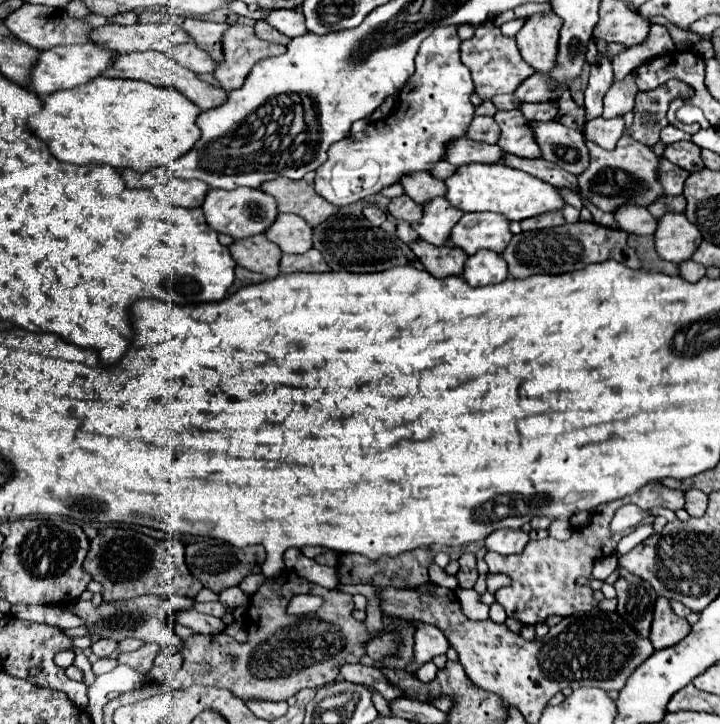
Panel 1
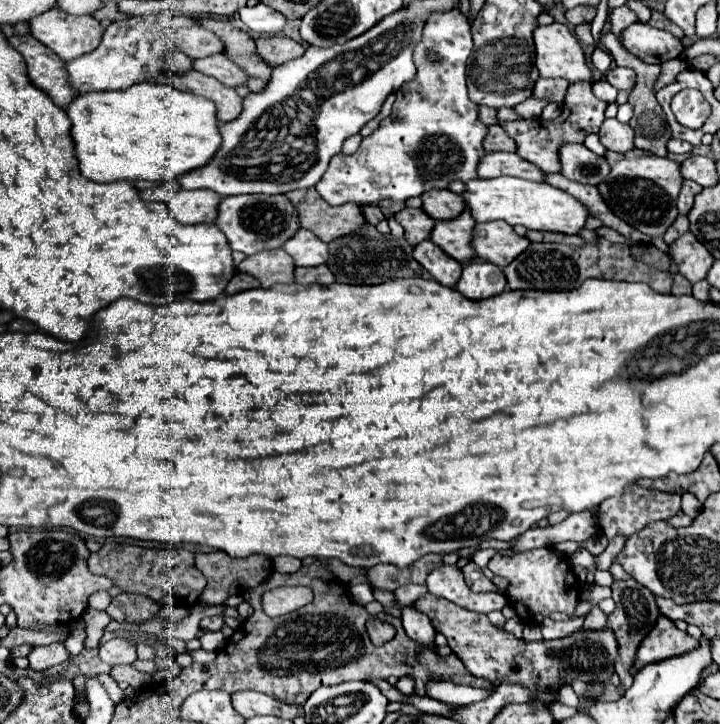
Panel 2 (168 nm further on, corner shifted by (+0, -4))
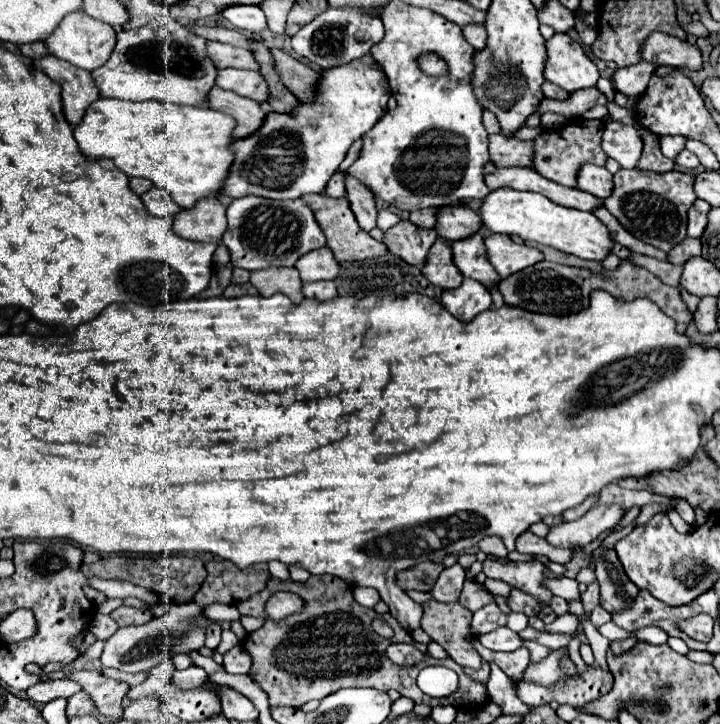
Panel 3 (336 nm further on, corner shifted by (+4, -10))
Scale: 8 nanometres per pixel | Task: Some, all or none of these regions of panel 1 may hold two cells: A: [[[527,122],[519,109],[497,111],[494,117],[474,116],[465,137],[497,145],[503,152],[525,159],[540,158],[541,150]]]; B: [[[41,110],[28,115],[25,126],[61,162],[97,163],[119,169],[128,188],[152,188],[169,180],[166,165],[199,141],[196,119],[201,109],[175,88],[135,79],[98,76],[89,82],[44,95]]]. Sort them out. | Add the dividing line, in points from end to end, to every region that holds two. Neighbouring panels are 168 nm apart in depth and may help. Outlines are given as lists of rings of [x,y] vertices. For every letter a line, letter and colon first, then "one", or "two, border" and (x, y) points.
A: two, border (494, 117), (494, 122), (499, 129), (496, 144)
B: two, border (162, 167), (155, 166), (141, 172), (132, 168), (123, 168), (120, 171)

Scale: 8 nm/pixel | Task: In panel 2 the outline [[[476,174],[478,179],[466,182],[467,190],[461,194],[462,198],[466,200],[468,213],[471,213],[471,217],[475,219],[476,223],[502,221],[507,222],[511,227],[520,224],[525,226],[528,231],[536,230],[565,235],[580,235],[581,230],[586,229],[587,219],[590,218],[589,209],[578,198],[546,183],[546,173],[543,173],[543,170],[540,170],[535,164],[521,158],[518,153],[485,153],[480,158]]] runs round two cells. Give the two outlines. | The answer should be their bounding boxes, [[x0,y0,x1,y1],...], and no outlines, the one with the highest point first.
[[476,152,546,183],[461,176,590,235]]

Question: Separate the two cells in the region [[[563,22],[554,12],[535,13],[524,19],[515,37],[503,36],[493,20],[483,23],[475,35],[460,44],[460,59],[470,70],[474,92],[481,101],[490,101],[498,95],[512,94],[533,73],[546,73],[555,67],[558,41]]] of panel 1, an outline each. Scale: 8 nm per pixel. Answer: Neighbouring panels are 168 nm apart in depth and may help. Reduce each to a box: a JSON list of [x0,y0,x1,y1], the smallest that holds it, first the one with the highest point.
[[515,12,563,73],[460,20,536,101]]

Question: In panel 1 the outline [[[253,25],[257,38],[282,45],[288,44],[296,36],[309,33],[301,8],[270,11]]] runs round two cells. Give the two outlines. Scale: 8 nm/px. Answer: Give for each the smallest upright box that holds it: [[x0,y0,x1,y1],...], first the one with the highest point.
[[263,8,309,39],[254,19,292,45]]

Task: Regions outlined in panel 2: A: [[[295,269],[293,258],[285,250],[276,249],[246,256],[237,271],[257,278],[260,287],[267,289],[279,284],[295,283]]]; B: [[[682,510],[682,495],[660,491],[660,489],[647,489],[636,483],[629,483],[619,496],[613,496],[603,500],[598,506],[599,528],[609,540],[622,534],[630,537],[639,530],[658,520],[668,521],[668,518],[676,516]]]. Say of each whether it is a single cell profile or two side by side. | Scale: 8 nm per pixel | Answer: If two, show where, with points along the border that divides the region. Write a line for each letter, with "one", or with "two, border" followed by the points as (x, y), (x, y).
A: one
B: one

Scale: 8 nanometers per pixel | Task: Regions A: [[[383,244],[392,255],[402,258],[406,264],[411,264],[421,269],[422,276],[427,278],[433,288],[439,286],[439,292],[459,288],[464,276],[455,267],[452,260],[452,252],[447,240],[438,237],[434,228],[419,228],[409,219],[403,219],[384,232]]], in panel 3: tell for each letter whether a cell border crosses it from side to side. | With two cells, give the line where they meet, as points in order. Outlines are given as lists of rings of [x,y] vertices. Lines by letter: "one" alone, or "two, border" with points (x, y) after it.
A: two, border (437, 236), (428, 248), (421, 268)

